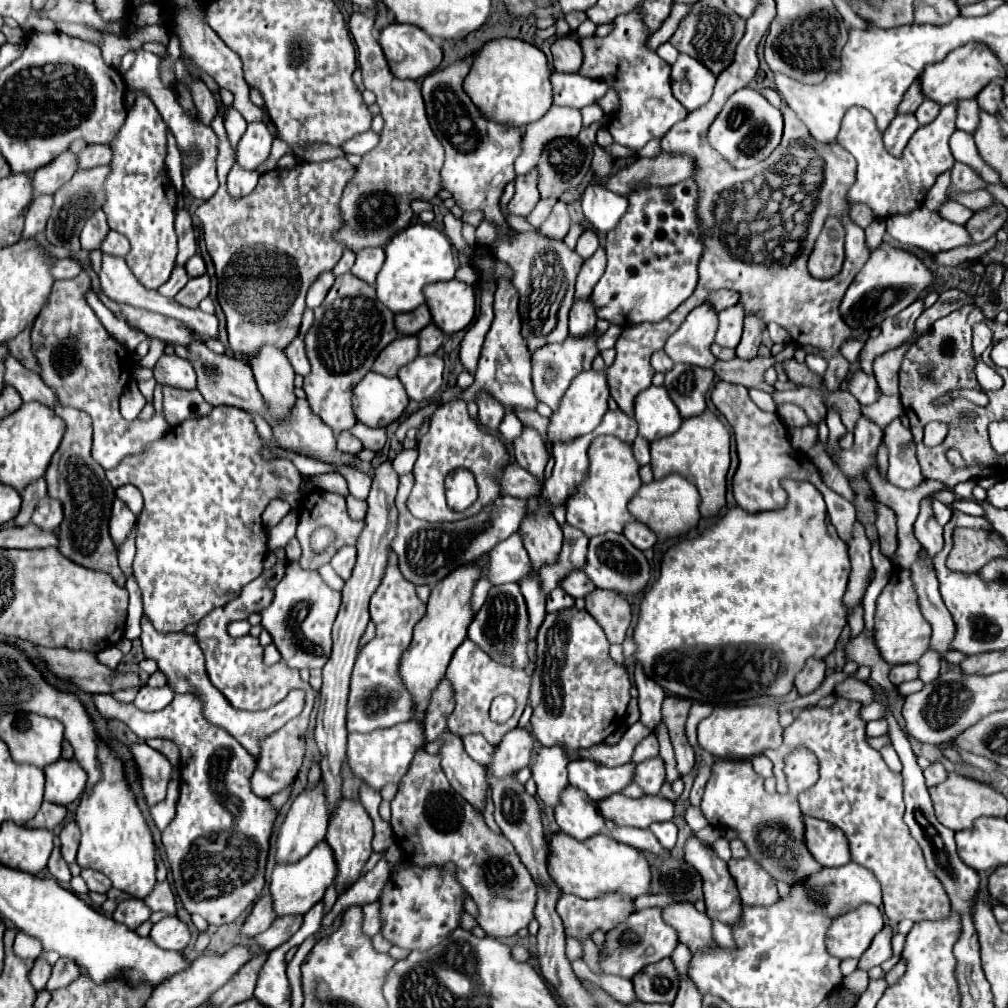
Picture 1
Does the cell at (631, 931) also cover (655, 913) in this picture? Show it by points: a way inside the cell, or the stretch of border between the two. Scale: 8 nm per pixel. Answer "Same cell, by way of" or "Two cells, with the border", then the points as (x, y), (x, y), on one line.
Same cell, by way of (640, 921)

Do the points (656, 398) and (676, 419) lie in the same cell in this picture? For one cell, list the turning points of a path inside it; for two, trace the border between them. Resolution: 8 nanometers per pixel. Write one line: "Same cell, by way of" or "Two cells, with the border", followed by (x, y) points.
Same cell, by way of (667, 408)

